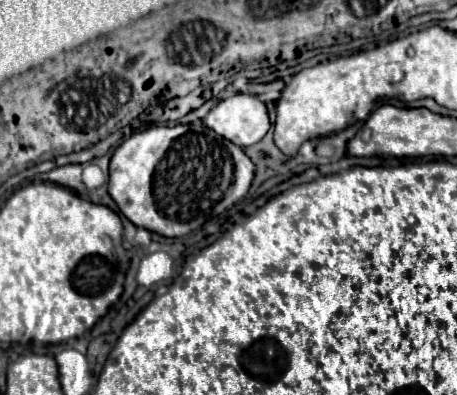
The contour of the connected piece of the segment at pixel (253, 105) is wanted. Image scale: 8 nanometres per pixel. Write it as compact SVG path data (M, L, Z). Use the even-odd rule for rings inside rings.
M236 93L234 97L220 101L204 117L204 123L238 147L258 143L270 129L266 105L246 93Z

